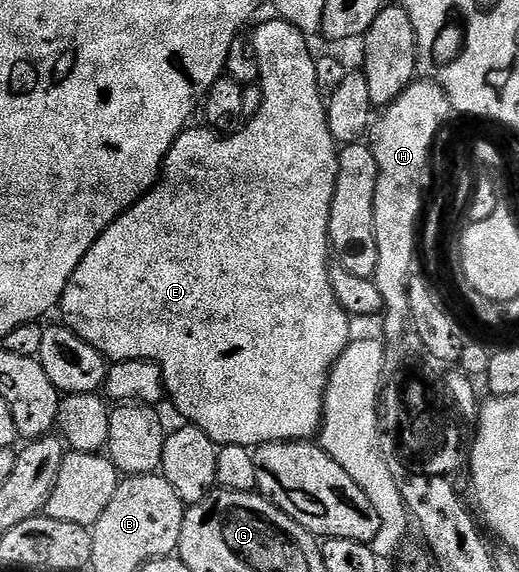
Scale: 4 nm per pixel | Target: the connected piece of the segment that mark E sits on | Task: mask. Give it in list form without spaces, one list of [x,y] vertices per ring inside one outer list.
[[[271,17],[266,23],[261,23],[254,29],[251,46],[255,54],[259,57],[259,73],[261,74],[259,84],[263,95],[262,107],[259,108],[258,112],[242,126],[240,131],[236,131],[234,135],[220,134],[205,125],[200,125],[201,127],[193,125],[182,131],[181,136],[171,145],[165,162],[161,165],[161,178],[157,186],[152,187],[134,207],[124,211],[124,213],[98,237],[95,241],[95,245],[91,245],[87,257],[83,257],[83,261],[79,261],[75,273],[71,273],[71,281],[67,285],[67,289],[63,293],[59,304],[59,312],[61,311],[62,317],[65,318],[62,319],[64,326],[71,328],[79,337],[83,337],[83,341],[95,345],[95,349],[102,351],[106,359],[110,361],[147,359],[150,363],[157,364],[161,369],[161,377],[165,381],[165,390],[168,398],[170,400],[173,398],[173,403],[177,406],[178,413],[185,418],[182,420],[196,425],[199,429],[203,429],[203,433],[207,433],[207,437],[211,437],[211,441],[215,441],[221,447],[226,447],[234,443],[240,447],[256,449],[262,447],[264,443],[296,443],[298,441],[312,440],[321,430],[321,416],[325,409],[325,387],[329,383],[329,372],[332,371],[334,365],[337,363],[337,358],[344,353],[345,348],[348,347],[351,342],[351,334],[349,335],[351,316],[341,307],[339,301],[336,299],[336,295],[332,289],[332,282],[329,279],[329,269],[331,266],[329,218],[331,217],[331,201],[335,197],[335,181],[339,173],[339,161],[337,160],[339,144],[333,139],[331,131],[328,128],[326,100],[323,98],[319,85],[315,81],[315,65],[317,61],[313,59],[311,53],[307,51],[307,41],[305,38],[306,35],[297,29],[295,25],[289,24],[287,20],[278,17]]]

